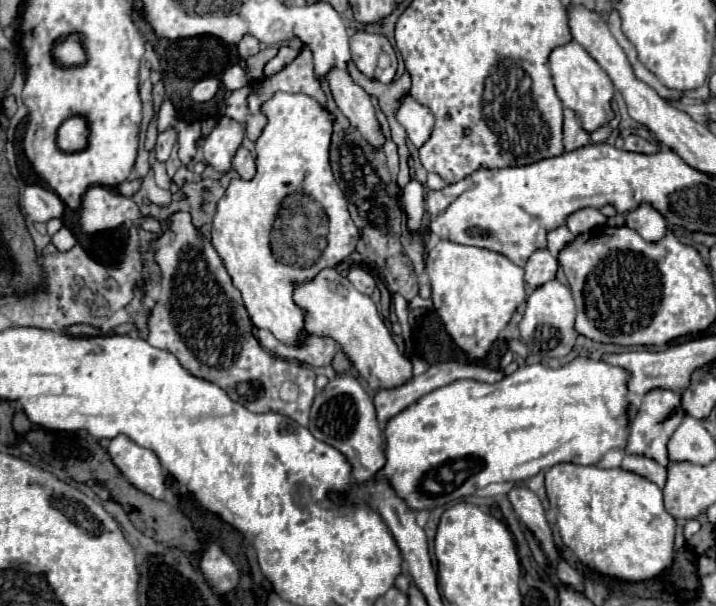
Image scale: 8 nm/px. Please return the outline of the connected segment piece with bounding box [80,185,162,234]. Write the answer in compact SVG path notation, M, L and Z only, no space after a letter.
M96 185L86 190L80 212L84 212L84 234L110 230L126 220L142 224L148 232L162 232L160 224L154 218L144 218L130 198L120 193L112 194L112 190L105 186Z

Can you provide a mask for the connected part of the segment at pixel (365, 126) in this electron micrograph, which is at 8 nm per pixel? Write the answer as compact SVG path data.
M332 70L328 74L328 84L342 114L374 150L380 150L386 142L386 136L382 134L370 96L358 84L354 84L350 74L344 70Z

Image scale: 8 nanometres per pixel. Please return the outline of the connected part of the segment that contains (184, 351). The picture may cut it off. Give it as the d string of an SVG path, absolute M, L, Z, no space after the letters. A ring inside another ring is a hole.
M174 212L168 218L168 230L150 246L160 268L160 298L148 314L148 342L172 352L190 374L218 384L250 412L278 412L306 426L316 396L316 372L298 362L282 360L258 344L240 290L232 286L212 242L194 228L192 216Z

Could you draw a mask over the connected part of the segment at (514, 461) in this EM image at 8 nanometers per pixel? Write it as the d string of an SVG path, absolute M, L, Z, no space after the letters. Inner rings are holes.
M576 358L556 370L544 364L524 364L494 384L456 380L422 396L386 424L386 466L378 474L390 480L408 508L434 510L456 498L470 496L476 486L520 482L560 462L596 464L610 448L626 446L626 380L626 370L590 358Z

